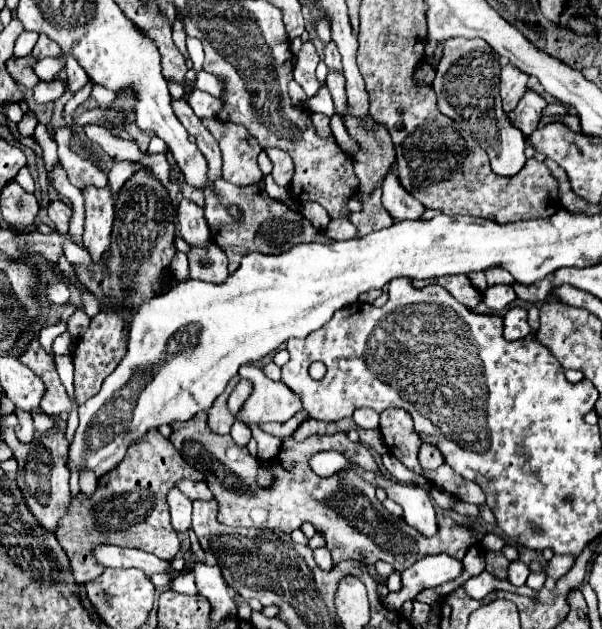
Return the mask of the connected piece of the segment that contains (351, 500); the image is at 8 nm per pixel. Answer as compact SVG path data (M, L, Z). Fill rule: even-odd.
M195 414L195 418L187 422L175 422L171 424L171 428L173 434L169 440L173 442L173 446L191 466L205 474L205 482L219 502L217 520L221 524L279 530L291 534L303 522L311 522L315 530L325 538L325 546L333 556L333 564L339 564L347 558L359 558L365 564L375 564L383 560L393 564L399 572L403 572L409 564L427 554L445 552L461 560L467 548L475 542L467 524L455 524L451 518L445 518L441 514L439 532L431 540L415 534L415 530L409 528L403 518L393 516L383 508L383 504L375 496L377 488L369 482L363 482L359 474L319 478L311 470L309 460L317 452L325 450L343 452L345 458L351 458L351 462L355 462L355 466L363 466L363 470L375 470L381 474L371 452L361 442L351 442L343 432L323 438L307 438L303 442L285 438L279 454L269 462L261 462L259 458L253 458L247 448L237 446L231 436L211 432L211 428L207 426L207 414ZM261 466L267 466L271 470L271 486L257 484L257 472Z

